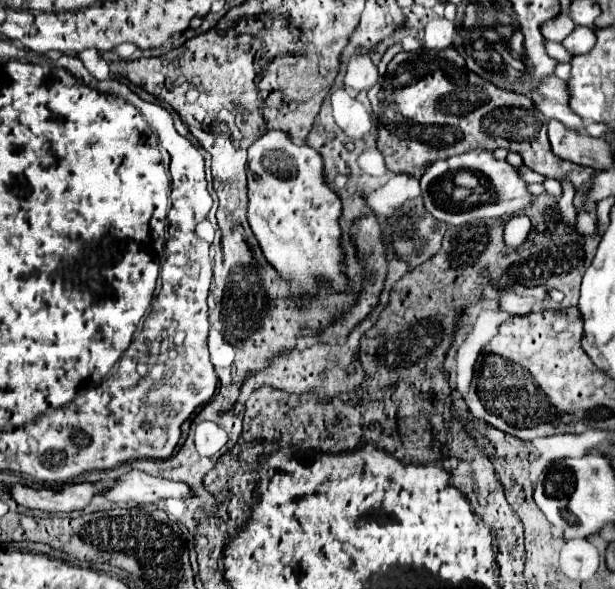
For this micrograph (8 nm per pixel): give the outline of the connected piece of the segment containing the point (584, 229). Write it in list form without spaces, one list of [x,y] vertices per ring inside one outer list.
[[[580,211],[578,219],[576,219],[576,233],[582,237],[592,237],[598,233],[598,223],[596,223],[596,215],[588,213],[588,211]]]

